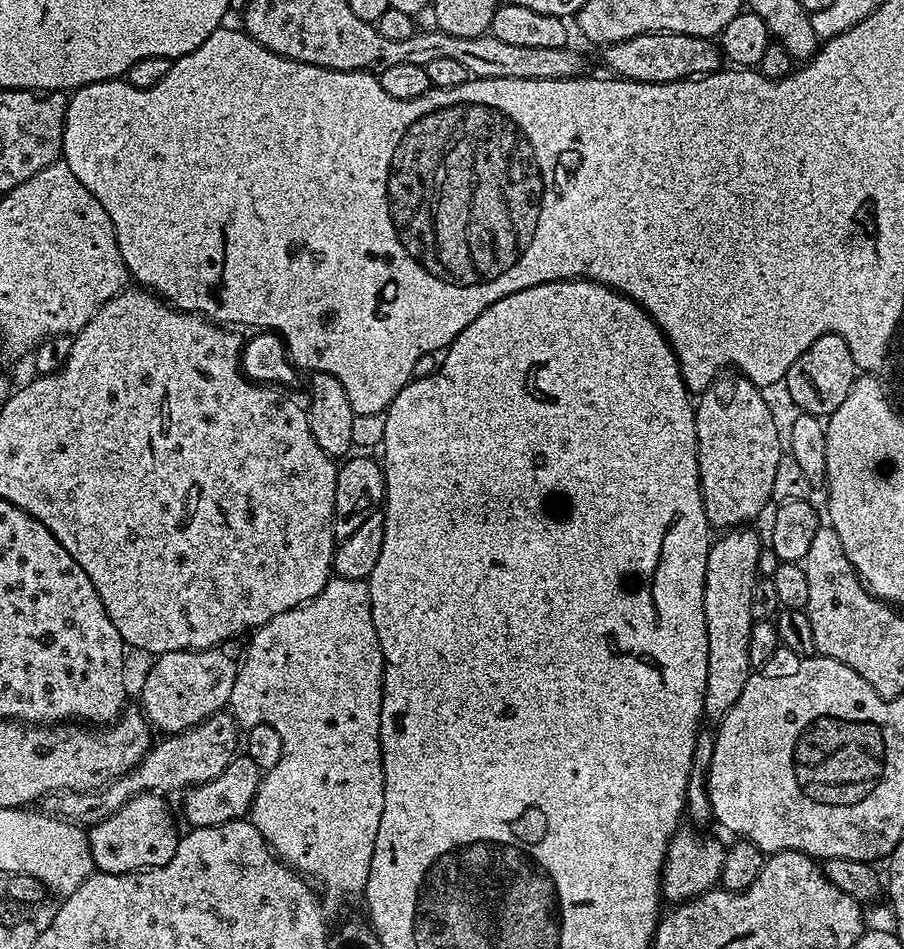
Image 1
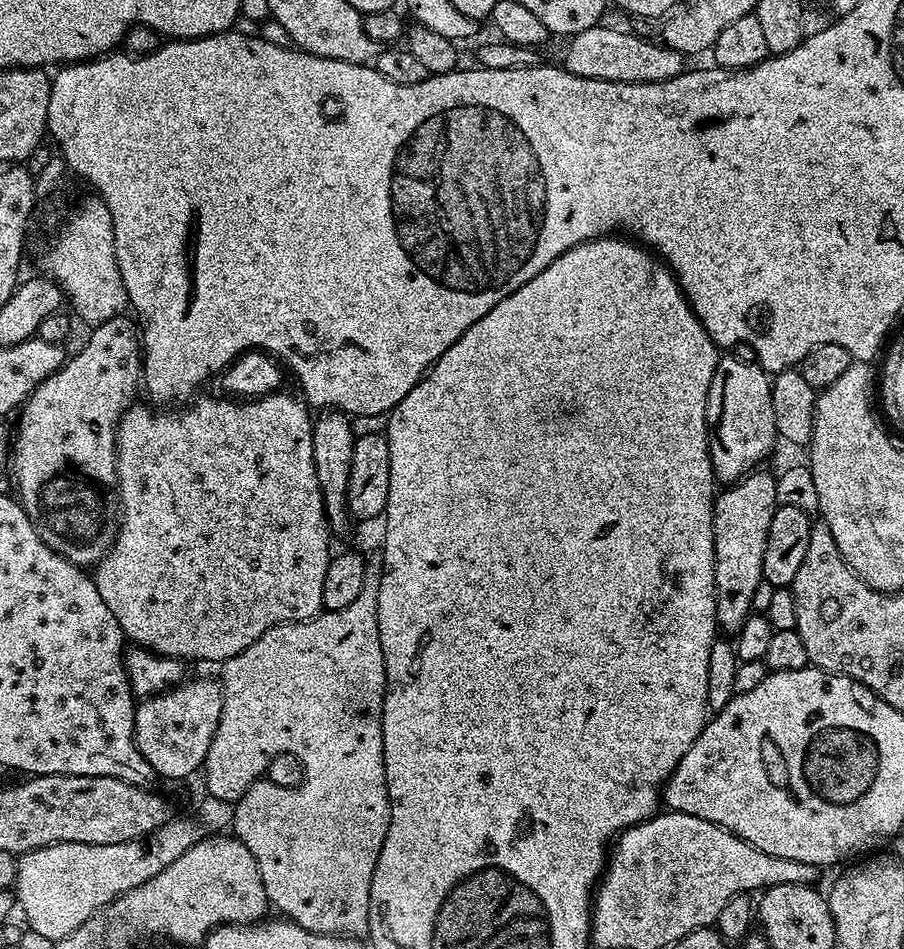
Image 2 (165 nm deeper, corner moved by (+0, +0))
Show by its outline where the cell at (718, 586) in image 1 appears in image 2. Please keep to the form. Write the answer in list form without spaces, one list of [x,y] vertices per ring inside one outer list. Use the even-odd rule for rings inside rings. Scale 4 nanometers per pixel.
[[[757,470],[727,485],[712,505],[714,530],[714,582],[716,583],[716,622],[729,634],[740,631],[742,622],[753,615],[754,592],[764,579],[762,558],[766,554],[766,534],[770,534],[770,518],[777,510],[776,476]]]

